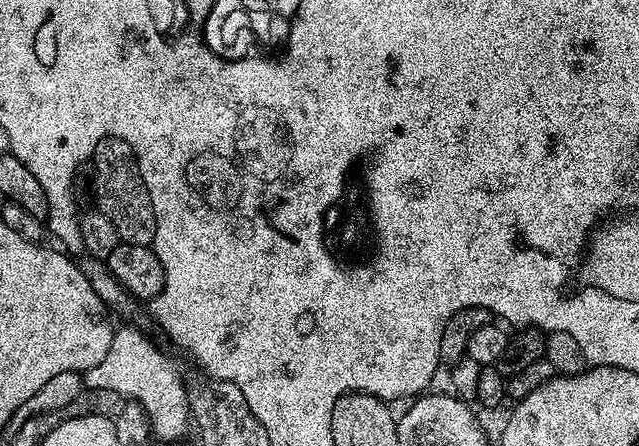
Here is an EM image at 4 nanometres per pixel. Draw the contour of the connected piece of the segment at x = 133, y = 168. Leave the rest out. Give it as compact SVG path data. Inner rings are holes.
M105 137L91 153L91 165L93 161L93 193L97 196L96 208L107 215L117 229L118 238L124 243L133 246L152 246L155 237L155 213L154 204L151 203L150 191L143 182L142 173L139 171L137 159L125 140L118 137Z

